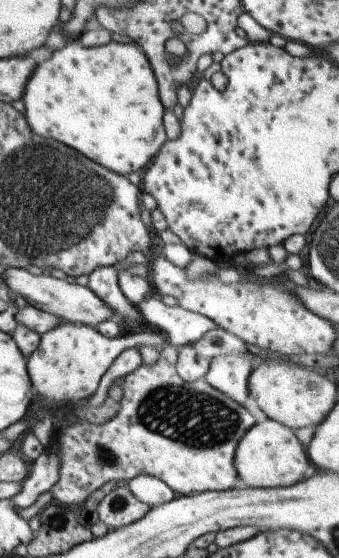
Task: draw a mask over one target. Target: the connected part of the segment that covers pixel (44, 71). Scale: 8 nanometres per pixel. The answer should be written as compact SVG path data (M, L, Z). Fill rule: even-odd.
M79 40L54 51L46 61L38 63L32 79L26 83L24 95L25 121L36 135L56 139L104 165L106 169L127 176L142 171L166 143L163 115L164 104L160 99L158 81L144 51L134 43L110 42L100 47L84 47Z

